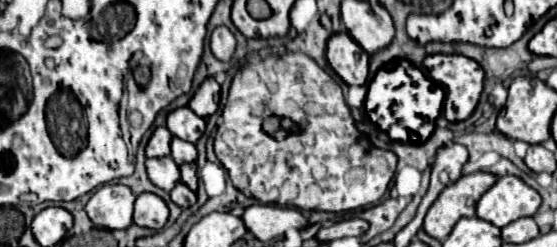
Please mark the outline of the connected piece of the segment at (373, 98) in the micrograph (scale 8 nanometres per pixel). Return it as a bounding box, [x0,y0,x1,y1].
[364,64,445,143]

